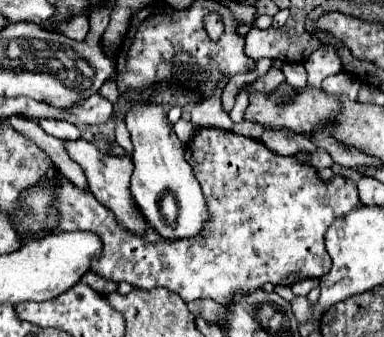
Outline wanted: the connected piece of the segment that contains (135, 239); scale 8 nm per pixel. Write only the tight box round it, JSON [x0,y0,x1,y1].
[32,127,362,305]

